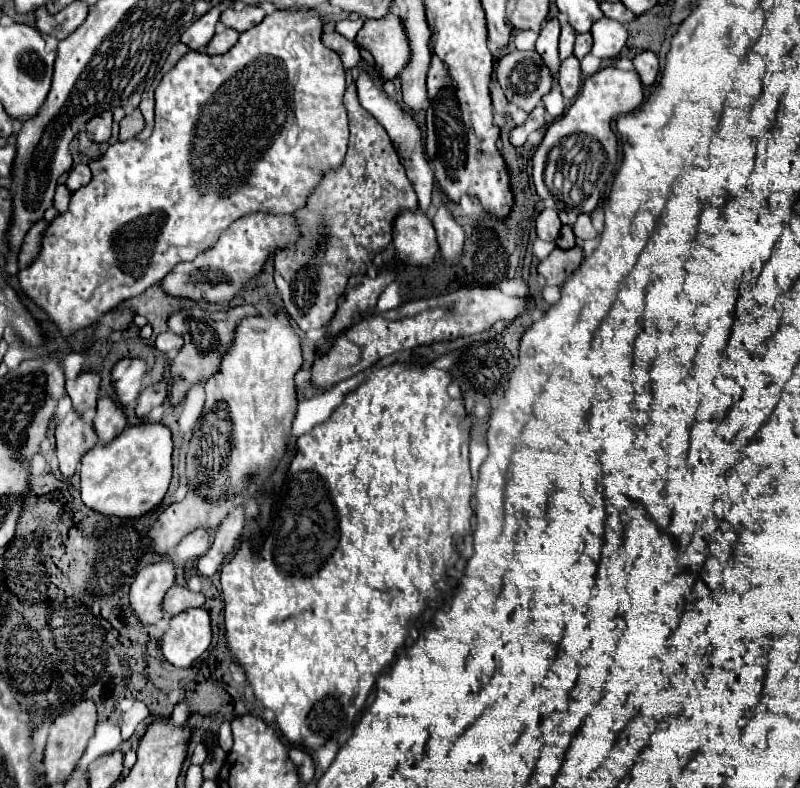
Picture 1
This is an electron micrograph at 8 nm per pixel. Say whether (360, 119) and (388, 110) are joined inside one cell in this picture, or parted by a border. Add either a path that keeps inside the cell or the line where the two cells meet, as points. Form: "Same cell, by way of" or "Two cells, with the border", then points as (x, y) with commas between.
Two cells, with the border (356, 84), (358, 99), (362, 107), (369, 111), (380, 122), (380, 125), (384, 127), (396, 150)

